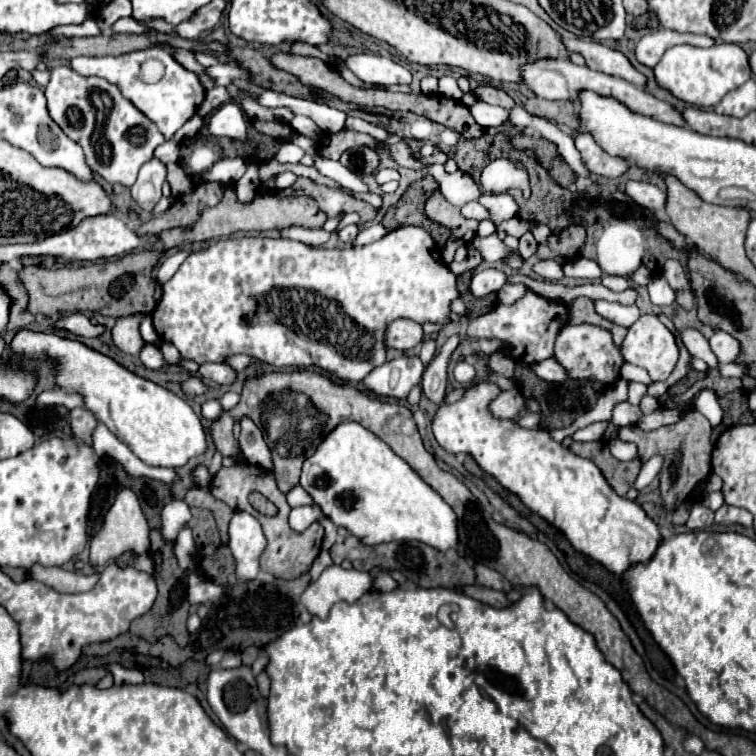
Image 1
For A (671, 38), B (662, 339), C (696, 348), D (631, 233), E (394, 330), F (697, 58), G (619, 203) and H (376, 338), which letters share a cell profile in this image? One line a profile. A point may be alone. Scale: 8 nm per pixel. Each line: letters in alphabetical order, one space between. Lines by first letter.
A
B
C
D G
E
F
H

